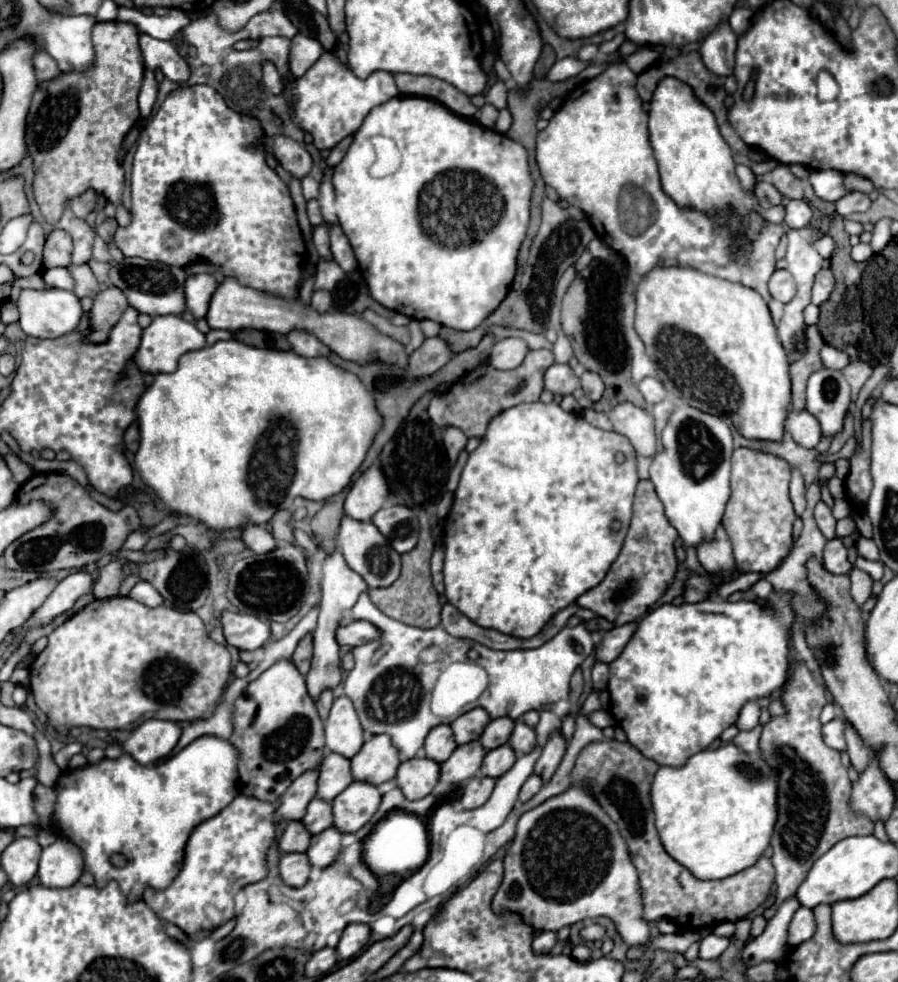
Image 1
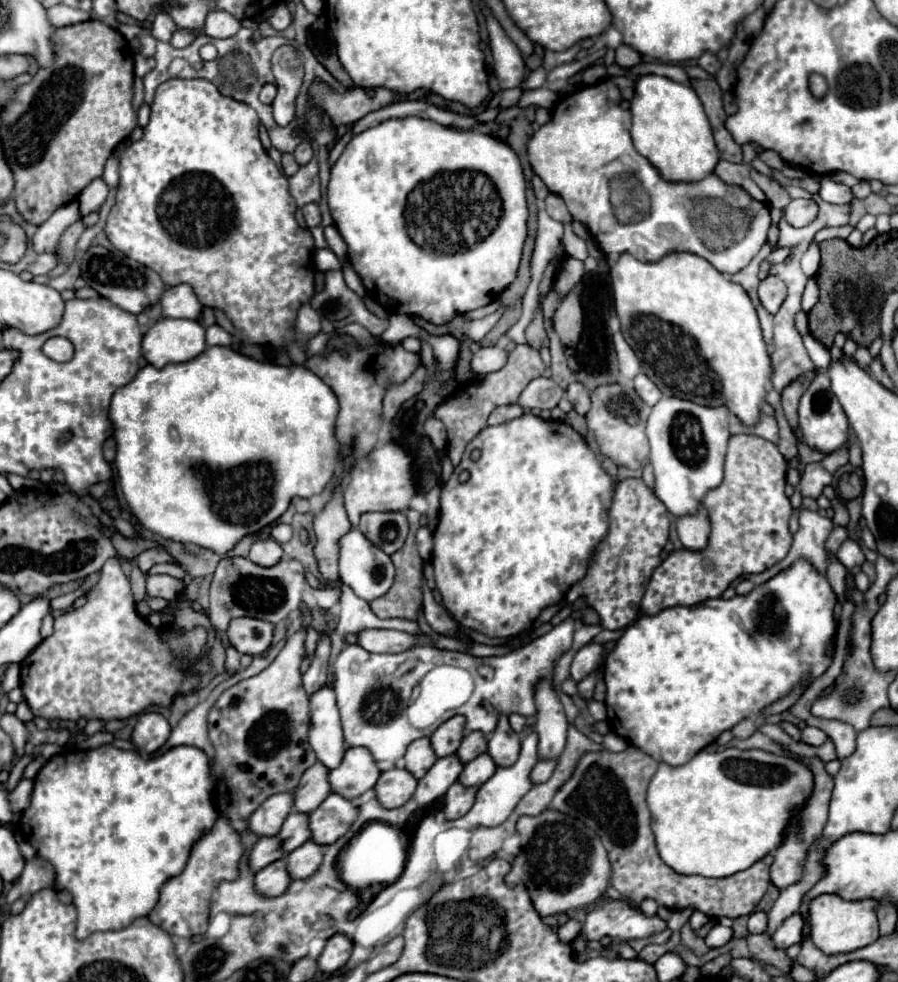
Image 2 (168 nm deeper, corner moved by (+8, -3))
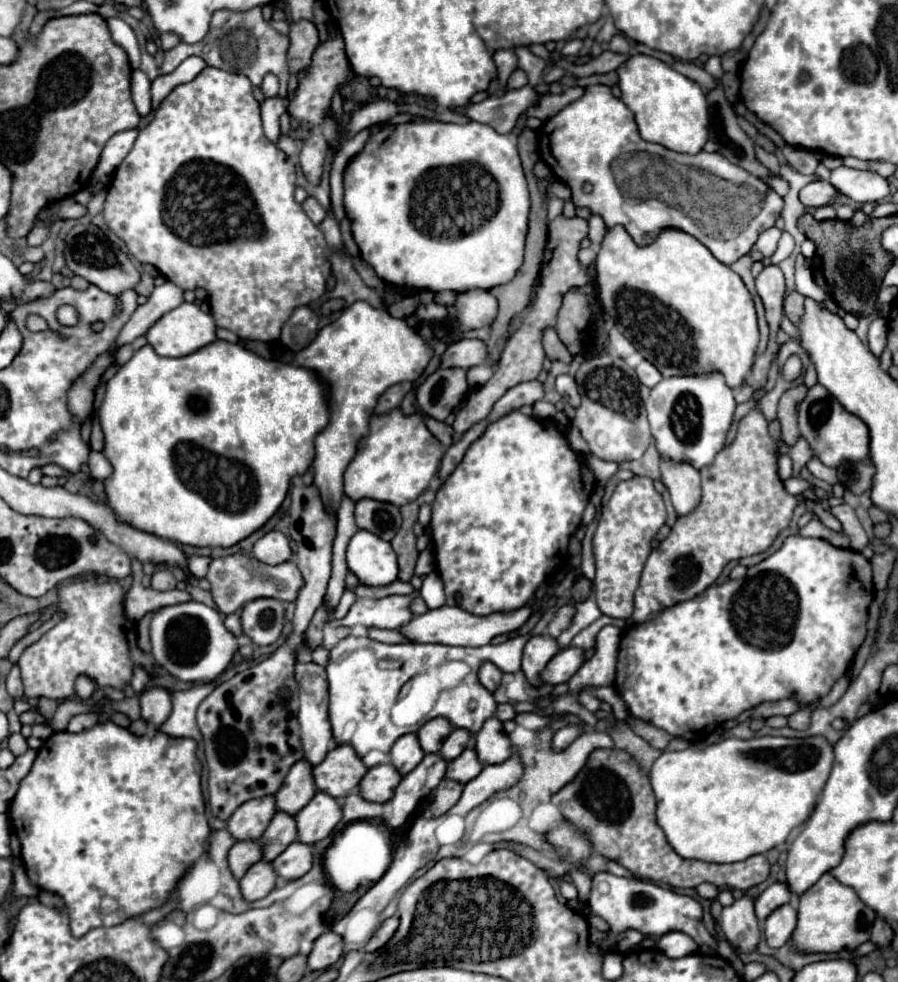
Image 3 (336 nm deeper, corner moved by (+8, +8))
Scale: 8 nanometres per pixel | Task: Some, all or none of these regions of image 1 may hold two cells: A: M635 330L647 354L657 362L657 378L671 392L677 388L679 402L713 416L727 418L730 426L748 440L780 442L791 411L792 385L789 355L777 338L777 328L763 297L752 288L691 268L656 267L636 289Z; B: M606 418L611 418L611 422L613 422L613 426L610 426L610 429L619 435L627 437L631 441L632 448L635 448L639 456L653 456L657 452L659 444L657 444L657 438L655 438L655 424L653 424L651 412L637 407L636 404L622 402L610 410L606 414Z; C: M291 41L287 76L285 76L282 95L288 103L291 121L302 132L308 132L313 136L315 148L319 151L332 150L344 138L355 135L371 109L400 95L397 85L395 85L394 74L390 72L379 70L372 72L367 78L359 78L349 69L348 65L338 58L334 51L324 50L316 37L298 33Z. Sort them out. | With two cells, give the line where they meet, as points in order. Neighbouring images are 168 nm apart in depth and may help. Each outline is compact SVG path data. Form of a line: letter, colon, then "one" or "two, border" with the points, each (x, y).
A: one
B: one
C: two, border (324, 50), (301, 75), (287, 74)

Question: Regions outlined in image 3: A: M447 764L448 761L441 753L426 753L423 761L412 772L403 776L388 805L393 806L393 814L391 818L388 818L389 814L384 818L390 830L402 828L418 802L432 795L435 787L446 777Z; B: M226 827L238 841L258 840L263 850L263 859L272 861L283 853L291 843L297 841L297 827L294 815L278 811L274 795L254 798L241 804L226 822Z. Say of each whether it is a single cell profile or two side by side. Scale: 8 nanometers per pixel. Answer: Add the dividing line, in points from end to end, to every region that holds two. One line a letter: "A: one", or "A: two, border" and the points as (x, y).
A: one
B: two, border (277, 810), (267, 825), (259, 839)

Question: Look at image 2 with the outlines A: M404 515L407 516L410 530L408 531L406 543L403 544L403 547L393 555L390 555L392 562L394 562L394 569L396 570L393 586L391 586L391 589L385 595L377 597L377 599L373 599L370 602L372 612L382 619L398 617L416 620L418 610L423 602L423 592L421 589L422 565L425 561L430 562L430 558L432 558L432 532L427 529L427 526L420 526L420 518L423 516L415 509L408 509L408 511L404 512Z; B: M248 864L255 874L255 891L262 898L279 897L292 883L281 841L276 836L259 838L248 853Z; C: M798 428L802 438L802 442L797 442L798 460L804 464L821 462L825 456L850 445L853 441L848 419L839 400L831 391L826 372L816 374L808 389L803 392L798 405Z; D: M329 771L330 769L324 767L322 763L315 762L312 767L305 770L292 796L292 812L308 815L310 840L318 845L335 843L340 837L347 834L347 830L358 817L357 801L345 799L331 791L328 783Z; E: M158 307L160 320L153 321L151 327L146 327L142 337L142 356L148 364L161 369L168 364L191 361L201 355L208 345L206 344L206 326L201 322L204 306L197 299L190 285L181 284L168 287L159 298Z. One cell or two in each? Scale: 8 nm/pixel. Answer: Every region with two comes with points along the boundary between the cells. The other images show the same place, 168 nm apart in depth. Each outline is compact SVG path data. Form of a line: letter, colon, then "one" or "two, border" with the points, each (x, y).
A: two, border (420, 526), (415, 533), (415, 545), (418, 554), (424, 561)
B: two, border (284, 857), (270, 862), (254, 873)
C: two, border (802, 442), (814, 450), (825, 455)
D: two, border (332, 792), (319, 804), (308, 816)
E: two, border (160, 318), (180, 318), (200, 319)

